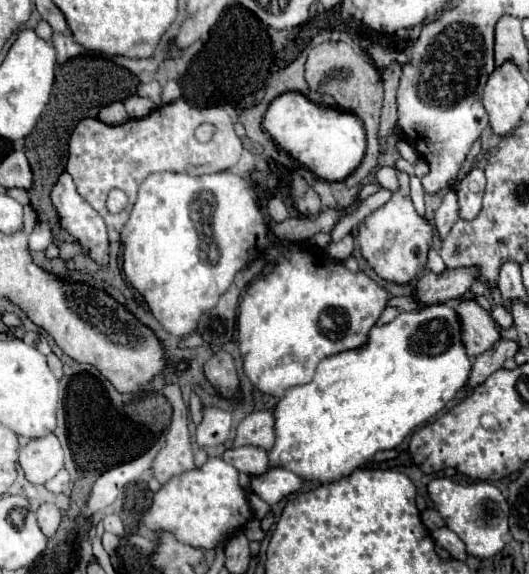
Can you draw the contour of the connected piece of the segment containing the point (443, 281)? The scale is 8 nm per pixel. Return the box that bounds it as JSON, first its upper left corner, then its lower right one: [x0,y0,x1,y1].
[414,267,478,307]

